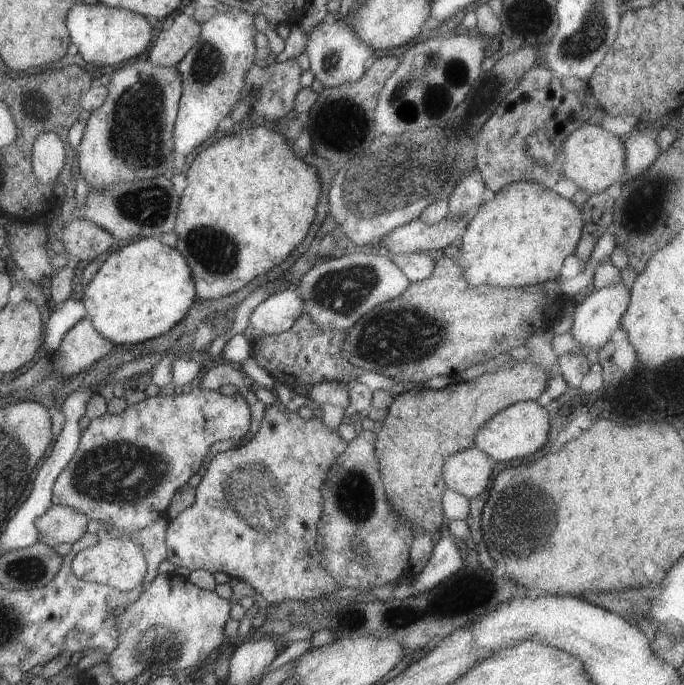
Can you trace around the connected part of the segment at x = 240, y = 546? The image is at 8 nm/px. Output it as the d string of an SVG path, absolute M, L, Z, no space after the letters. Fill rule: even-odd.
M275 398L271 406L265 407L263 418L259 425L259 429L253 436L253 439L247 444L239 445L237 448L232 448L225 452L221 452L213 457L206 468L204 475L195 488L194 502L191 506L179 512L172 521L167 524L165 531L165 546L167 562L173 566L187 568L187 570L203 569L210 573L222 572L229 579L238 579L245 582L253 591L256 591L261 596L261 603L289 601L307 601L315 599L320 595L329 594L339 587L320 566L318 562L319 554L315 543L318 541L317 524L322 512L322 497L321 488L326 480L326 473L336 460L336 457L346 448L346 442L342 440L335 431L329 431L323 427L320 419L313 417L310 420L302 420L297 412L290 412Z

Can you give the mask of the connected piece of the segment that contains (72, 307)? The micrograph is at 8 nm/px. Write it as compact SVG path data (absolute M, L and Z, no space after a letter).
M70 297L58 304L56 309L47 310L42 334L42 345L45 346L47 354L54 355L67 330L85 316L85 306L82 301Z

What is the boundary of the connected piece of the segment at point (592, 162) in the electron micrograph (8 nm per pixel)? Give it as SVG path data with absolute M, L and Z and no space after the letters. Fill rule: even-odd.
M584 122L562 142L563 177L574 182L581 190L593 193L605 191L607 186L622 182L625 174L625 148L621 138L599 125Z

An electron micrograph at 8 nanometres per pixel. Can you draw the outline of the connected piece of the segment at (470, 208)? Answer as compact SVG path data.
M479 169L469 172L465 178L461 178L457 182L457 186L453 186L453 192L448 198L449 213L447 217L461 217L466 213L473 214L479 206L481 206L482 193L485 190Z

